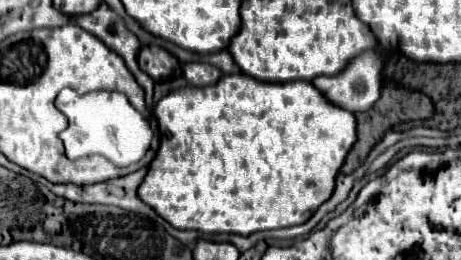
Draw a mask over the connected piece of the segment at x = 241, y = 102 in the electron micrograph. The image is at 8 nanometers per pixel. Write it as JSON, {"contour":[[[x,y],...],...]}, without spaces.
{"contour":[[[226,74],[214,86],[202,86],[202,88],[186,86],[186,88],[170,92],[156,104],[154,114],[158,118],[158,128],[160,128],[162,138],[160,138],[160,148],[148,166],[148,174],[138,188],[138,194],[148,206],[152,206],[174,228],[198,230],[206,234],[228,232],[228,234],[250,236],[252,232],[258,232],[258,230],[274,230],[274,228],[288,228],[288,226],[304,224],[318,210],[318,206],[322,206],[332,196],[336,176],[340,174],[346,154],[356,142],[356,116],[350,114],[350,110],[342,110],[340,106],[332,104],[316,86],[312,86],[312,82],[306,82],[306,80],[272,84],[272,82],[256,80],[248,74]]]}

